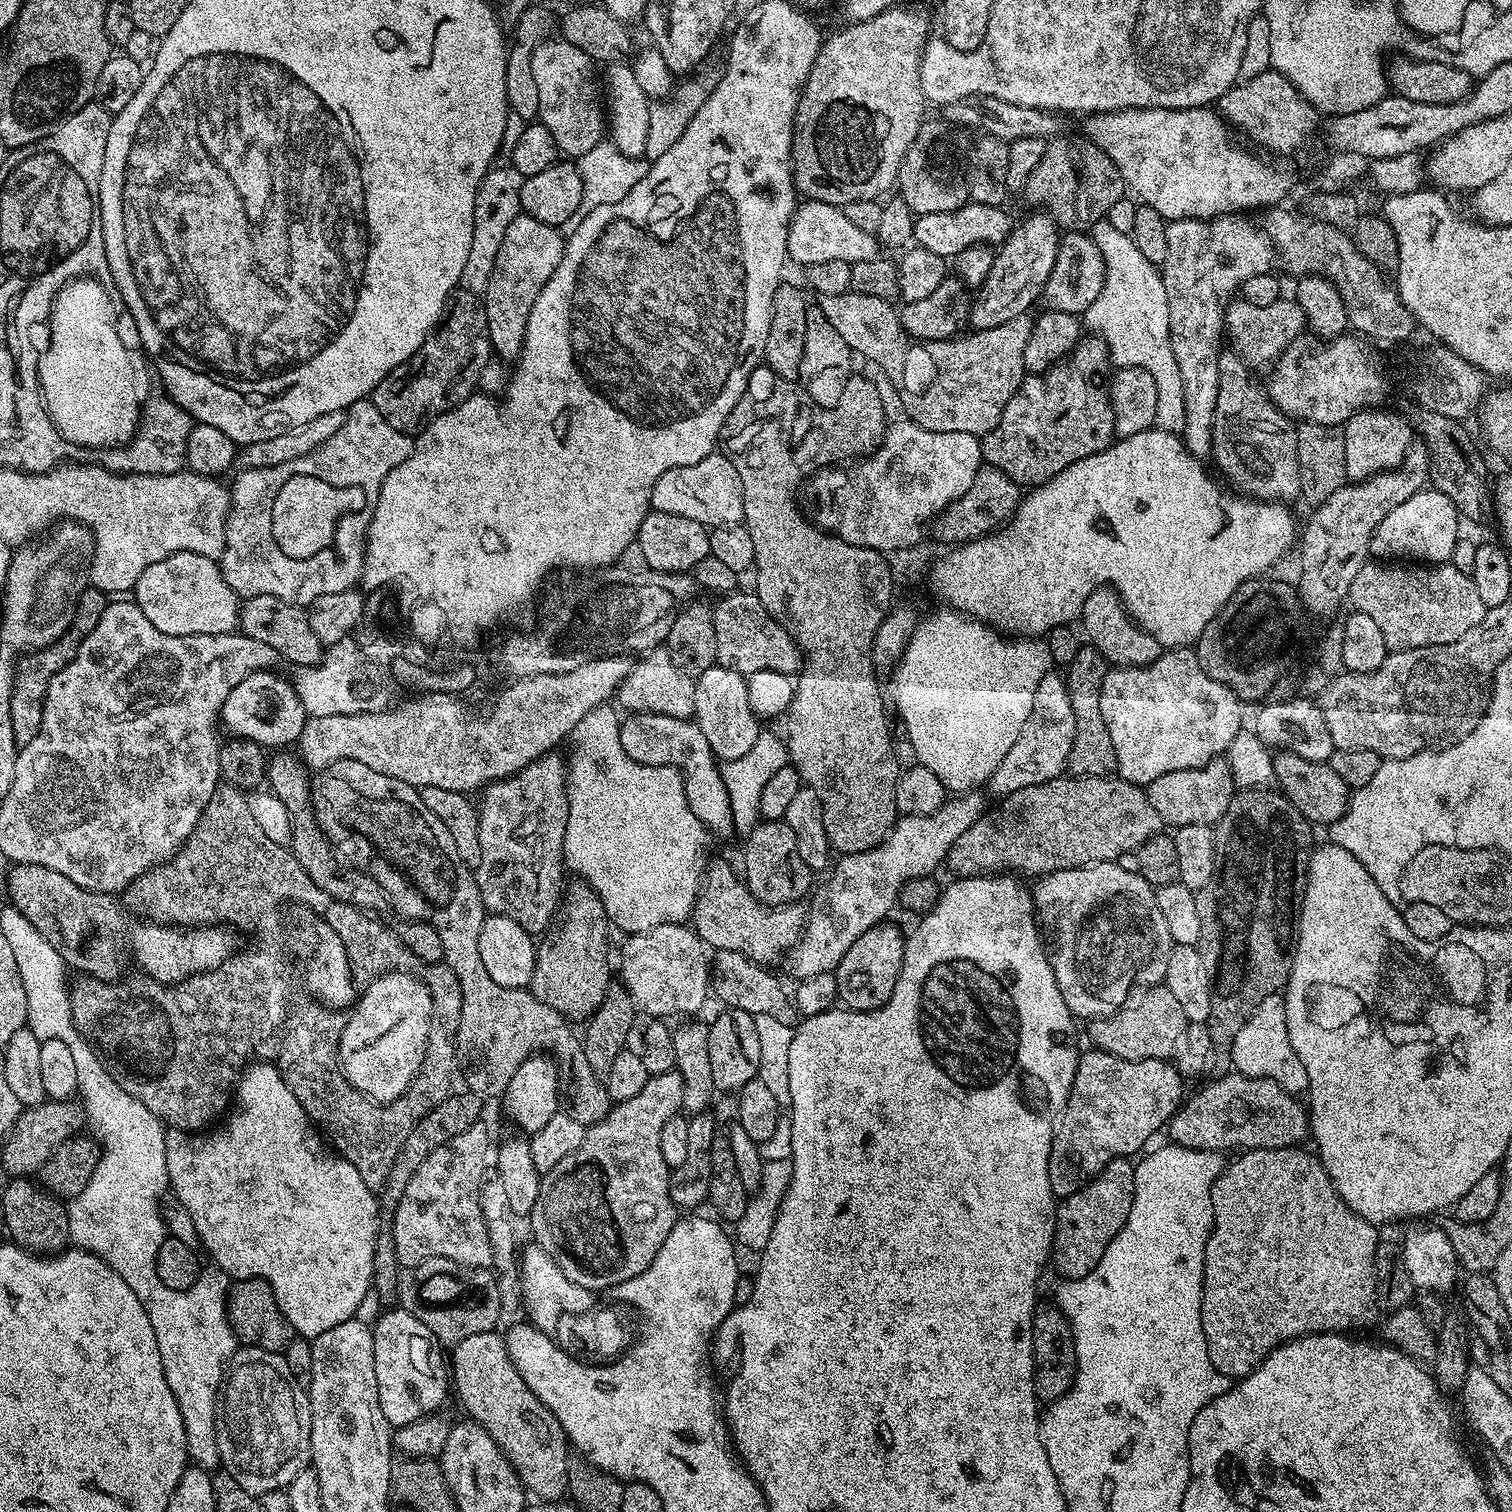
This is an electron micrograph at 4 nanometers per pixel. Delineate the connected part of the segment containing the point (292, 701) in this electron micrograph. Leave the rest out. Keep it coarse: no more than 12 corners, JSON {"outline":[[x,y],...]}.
{"outline":[[272,670],[242,678],[219,719],[265,750],[299,741],[304,707]]}

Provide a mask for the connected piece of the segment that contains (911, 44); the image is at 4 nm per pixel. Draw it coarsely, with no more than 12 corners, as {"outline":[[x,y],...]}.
{"outline":[[893,6],[825,39],[792,180],[843,206],[897,183],[926,119],[928,20]]}

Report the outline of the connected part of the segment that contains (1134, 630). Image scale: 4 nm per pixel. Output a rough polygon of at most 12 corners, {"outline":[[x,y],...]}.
{"outline":[[1111,586],[1080,607],[1087,643],[1109,665],[1154,662],[1162,645]]}

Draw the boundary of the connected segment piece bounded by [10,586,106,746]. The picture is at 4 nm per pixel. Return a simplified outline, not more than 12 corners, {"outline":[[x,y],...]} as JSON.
{"outline":[[87,587],[53,644],[20,657],[10,726],[17,745],[38,738],[50,678],[98,626],[105,593]]}

